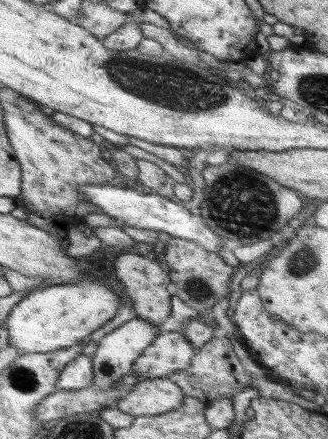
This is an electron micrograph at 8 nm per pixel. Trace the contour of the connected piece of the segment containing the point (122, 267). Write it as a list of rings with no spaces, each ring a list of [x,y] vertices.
[[[127,251],[116,257],[113,269],[115,269],[117,281],[123,285],[127,297],[133,301],[135,316],[150,321],[153,325],[161,325],[172,312],[172,305],[170,304],[172,296],[167,291],[167,285],[171,283],[169,274],[159,266],[159,259],[153,260]]]

